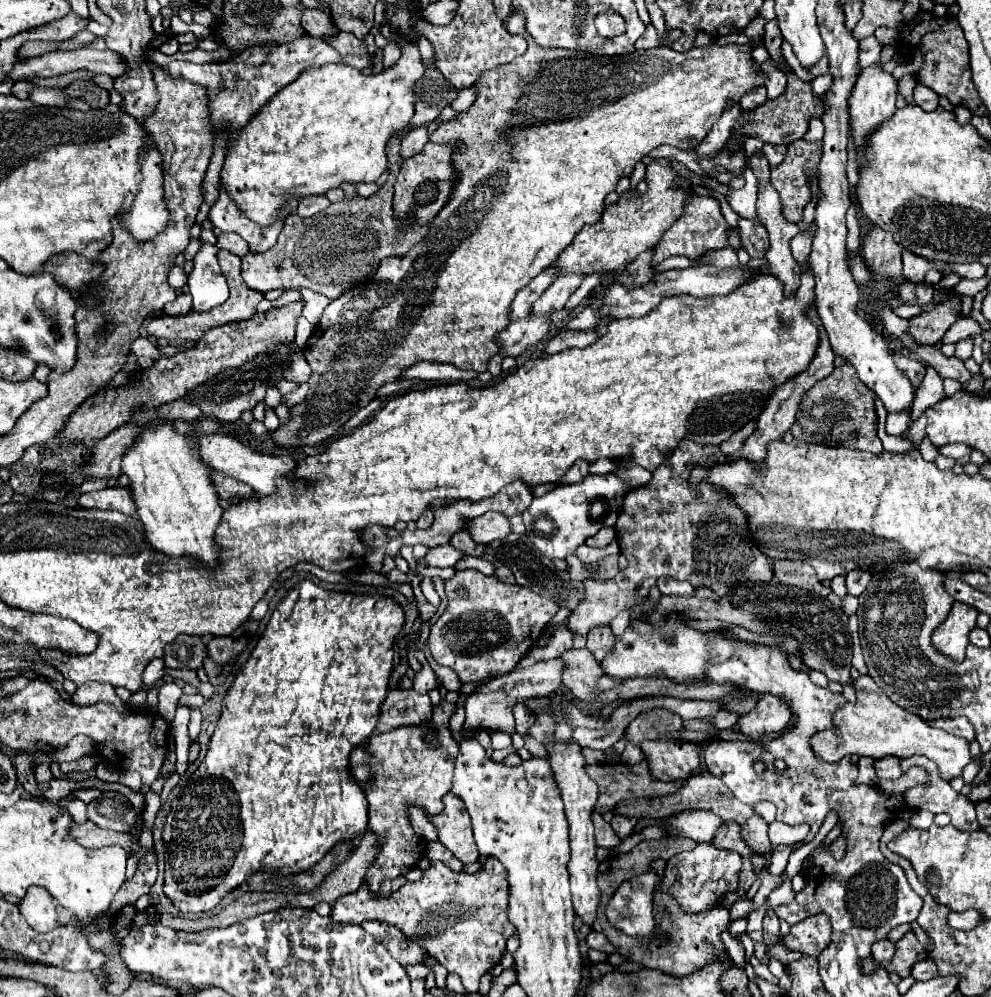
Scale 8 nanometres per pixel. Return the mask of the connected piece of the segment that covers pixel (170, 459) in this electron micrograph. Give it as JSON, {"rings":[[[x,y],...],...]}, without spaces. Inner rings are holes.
{"rings":[[[172,421],[142,427],[142,435],[122,459],[122,473],[130,477],[138,517],[144,523],[144,537],[154,549],[170,557],[190,555],[208,567],[218,565],[214,531],[224,509],[218,505],[210,469],[196,457],[194,439],[190,435],[178,435],[172,429]]]}

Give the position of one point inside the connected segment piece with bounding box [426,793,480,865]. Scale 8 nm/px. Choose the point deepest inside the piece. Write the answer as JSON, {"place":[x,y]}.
{"place":[453,825]}

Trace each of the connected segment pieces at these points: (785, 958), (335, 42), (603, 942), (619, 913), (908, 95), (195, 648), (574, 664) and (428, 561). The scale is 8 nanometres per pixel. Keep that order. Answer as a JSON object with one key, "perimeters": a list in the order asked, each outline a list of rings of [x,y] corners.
{"perimeters":[[[[778,942],[767,950],[770,958],[779,960],[783,965],[799,960],[803,955],[796,951],[790,951],[782,942]]],[[[340,33],[340,37],[332,37],[330,45],[344,55],[344,63],[356,67],[356,69],[366,69],[374,67],[374,55],[368,53],[366,43],[352,33]]],[[[590,931],[590,935],[588,935],[588,945],[592,947],[592,949],[598,949],[598,951],[604,951],[606,955],[612,955],[612,953],[616,953],[616,947],[606,939],[606,935],[604,933],[598,933],[598,931]]],[[[654,871],[624,881],[606,907],[610,925],[630,937],[650,937],[656,931],[652,915],[652,897],[656,887],[658,875]]],[[[906,75],[906,77],[902,77],[902,79],[898,81],[898,87],[900,87],[900,95],[906,99],[906,103],[908,103],[908,105],[916,105],[914,99],[912,99],[912,91],[914,91],[914,87],[916,87],[916,79],[914,79],[912,75]]],[[[184,635],[176,637],[176,641],[166,645],[164,651],[164,661],[166,667],[182,671],[182,669],[192,669],[196,671],[202,667],[202,661],[208,657],[208,649],[202,637],[198,635]]],[[[572,649],[562,655],[562,659],[568,663],[568,669],[564,671],[564,685],[572,691],[572,695],[578,701],[594,703],[598,697],[596,681],[604,675],[602,667],[594,661],[592,653],[588,649]]],[[[452,545],[432,547],[428,551],[428,555],[422,559],[422,565],[426,565],[426,567],[456,567],[456,563],[462,561],[464,557],[466,557],[466,553],[462,553],[460,549],[454,549]]]]}

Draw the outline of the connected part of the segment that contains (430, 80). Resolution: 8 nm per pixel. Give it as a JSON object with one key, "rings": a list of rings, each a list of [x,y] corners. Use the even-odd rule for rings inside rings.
{"rings":[[[426,69],[424,77],[416,83],[416,111],[410,119],[412,127],[430,125],[444,107],[452,105],[452,101],[458,97],[458,91],[450,81],[444,79],[444,75],[438,69]]]}

